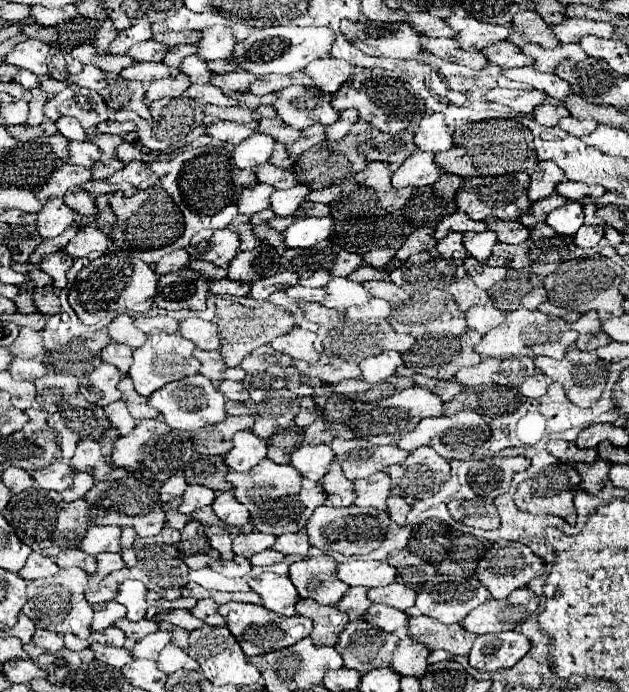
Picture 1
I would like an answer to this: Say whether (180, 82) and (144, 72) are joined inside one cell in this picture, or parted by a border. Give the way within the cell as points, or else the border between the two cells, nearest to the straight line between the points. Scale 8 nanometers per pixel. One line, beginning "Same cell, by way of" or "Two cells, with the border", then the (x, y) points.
Two cells, with the border (146, 85), (153, 83), (154, 81), (169, 77), (172, 74), (172, 71)

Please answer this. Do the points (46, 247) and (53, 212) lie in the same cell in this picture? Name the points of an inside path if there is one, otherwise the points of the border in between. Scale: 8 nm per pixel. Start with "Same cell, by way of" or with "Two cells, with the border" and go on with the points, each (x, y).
Two cells, with the border (43, 240), (57, 237), (58, 235), (60, 235), (60, 233), (63, 233), (68, 227), (75, 225)

